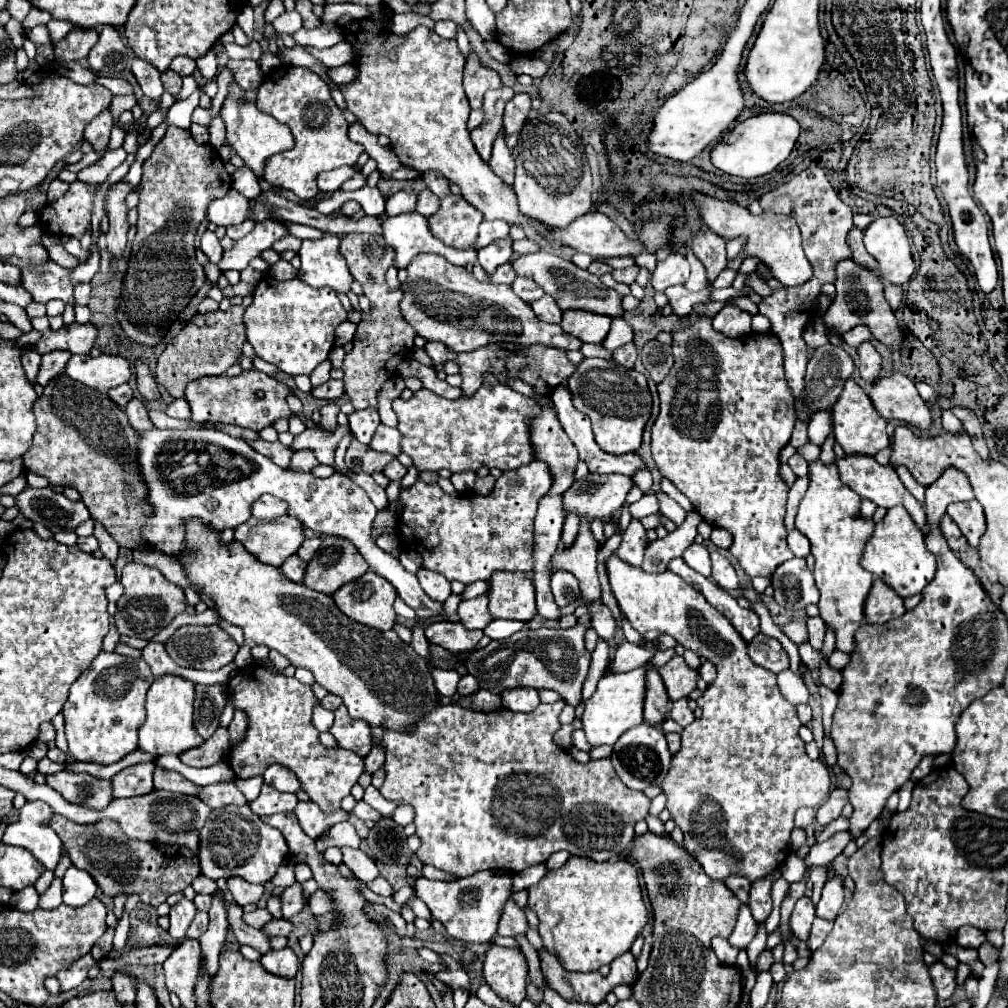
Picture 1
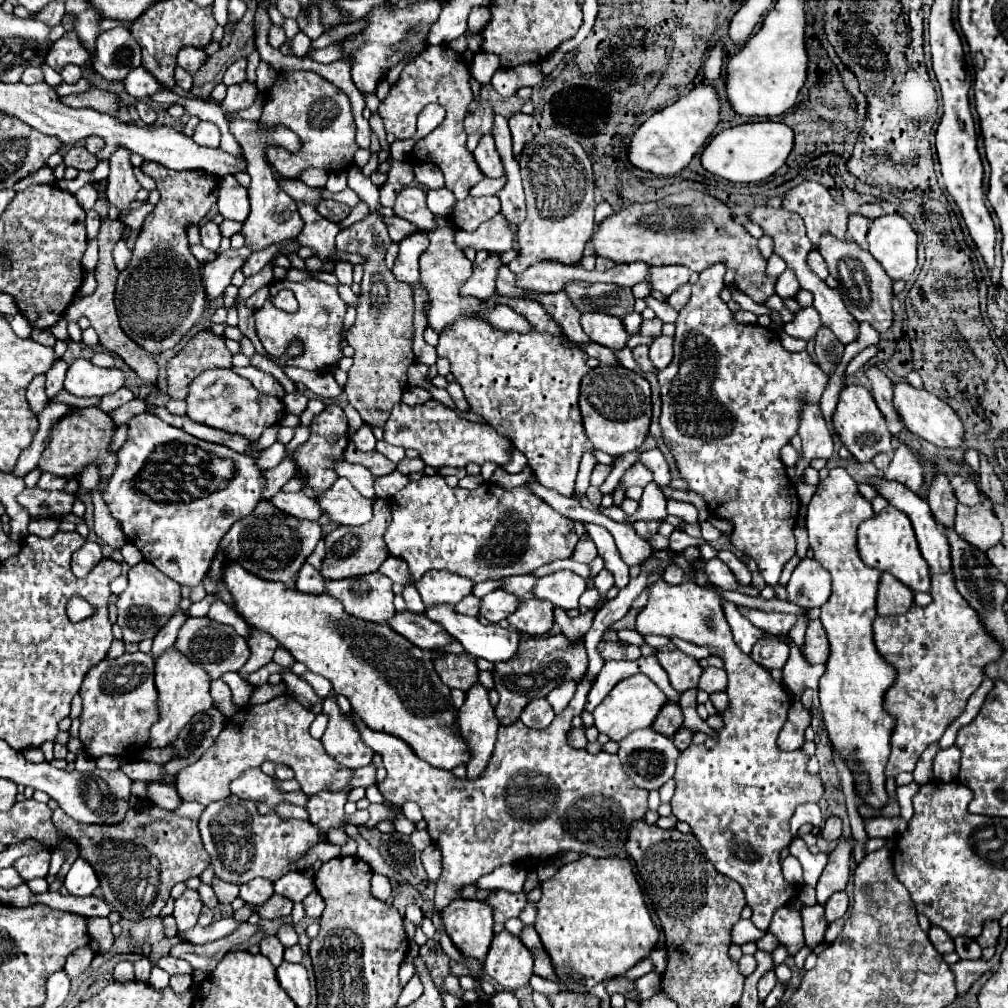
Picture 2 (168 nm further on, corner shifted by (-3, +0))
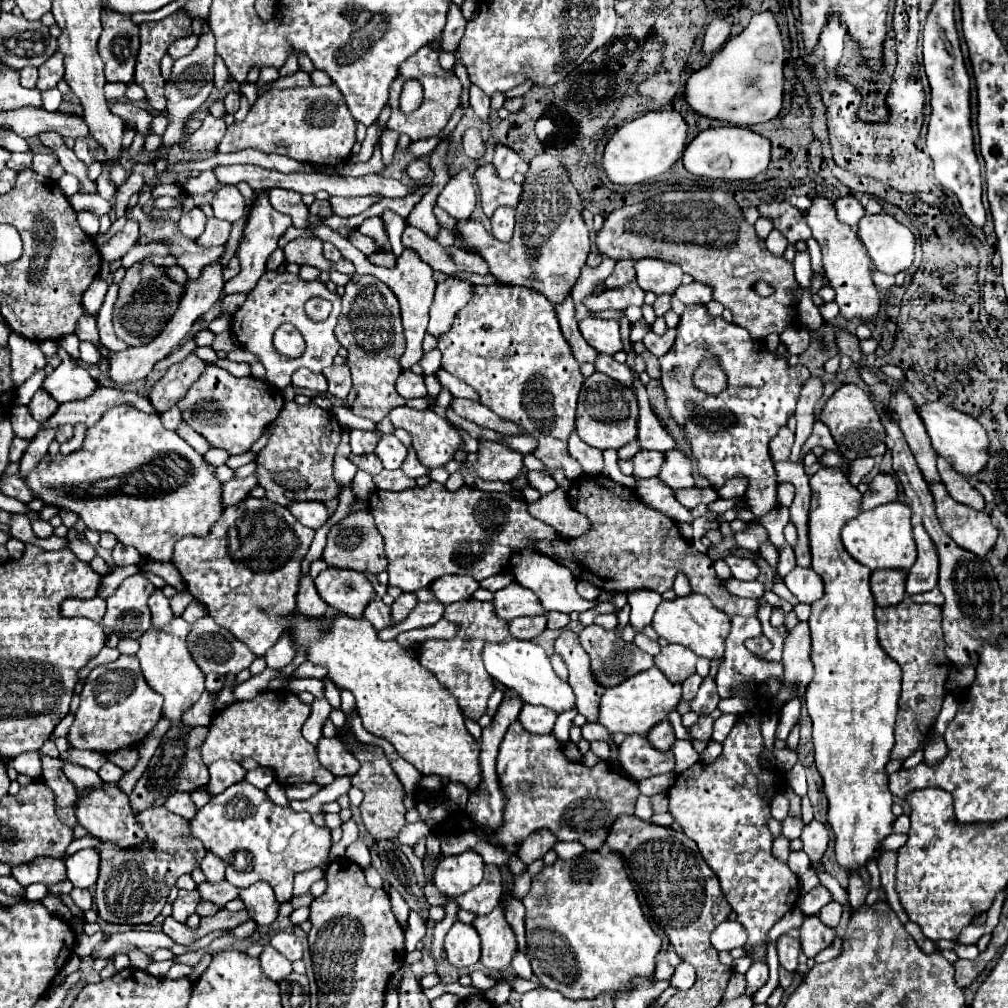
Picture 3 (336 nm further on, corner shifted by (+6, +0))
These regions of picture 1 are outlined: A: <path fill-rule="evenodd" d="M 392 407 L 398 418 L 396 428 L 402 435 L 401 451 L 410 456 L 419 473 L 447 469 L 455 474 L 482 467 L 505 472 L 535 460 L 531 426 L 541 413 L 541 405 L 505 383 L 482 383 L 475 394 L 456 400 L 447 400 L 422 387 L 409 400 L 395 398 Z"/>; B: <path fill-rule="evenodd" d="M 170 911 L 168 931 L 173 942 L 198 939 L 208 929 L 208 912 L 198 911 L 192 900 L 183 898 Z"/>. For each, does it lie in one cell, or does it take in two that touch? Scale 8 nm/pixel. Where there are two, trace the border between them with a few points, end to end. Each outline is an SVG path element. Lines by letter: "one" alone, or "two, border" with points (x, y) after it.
A: one
B: two, border (197, 910), (186, 929), (186, 938)

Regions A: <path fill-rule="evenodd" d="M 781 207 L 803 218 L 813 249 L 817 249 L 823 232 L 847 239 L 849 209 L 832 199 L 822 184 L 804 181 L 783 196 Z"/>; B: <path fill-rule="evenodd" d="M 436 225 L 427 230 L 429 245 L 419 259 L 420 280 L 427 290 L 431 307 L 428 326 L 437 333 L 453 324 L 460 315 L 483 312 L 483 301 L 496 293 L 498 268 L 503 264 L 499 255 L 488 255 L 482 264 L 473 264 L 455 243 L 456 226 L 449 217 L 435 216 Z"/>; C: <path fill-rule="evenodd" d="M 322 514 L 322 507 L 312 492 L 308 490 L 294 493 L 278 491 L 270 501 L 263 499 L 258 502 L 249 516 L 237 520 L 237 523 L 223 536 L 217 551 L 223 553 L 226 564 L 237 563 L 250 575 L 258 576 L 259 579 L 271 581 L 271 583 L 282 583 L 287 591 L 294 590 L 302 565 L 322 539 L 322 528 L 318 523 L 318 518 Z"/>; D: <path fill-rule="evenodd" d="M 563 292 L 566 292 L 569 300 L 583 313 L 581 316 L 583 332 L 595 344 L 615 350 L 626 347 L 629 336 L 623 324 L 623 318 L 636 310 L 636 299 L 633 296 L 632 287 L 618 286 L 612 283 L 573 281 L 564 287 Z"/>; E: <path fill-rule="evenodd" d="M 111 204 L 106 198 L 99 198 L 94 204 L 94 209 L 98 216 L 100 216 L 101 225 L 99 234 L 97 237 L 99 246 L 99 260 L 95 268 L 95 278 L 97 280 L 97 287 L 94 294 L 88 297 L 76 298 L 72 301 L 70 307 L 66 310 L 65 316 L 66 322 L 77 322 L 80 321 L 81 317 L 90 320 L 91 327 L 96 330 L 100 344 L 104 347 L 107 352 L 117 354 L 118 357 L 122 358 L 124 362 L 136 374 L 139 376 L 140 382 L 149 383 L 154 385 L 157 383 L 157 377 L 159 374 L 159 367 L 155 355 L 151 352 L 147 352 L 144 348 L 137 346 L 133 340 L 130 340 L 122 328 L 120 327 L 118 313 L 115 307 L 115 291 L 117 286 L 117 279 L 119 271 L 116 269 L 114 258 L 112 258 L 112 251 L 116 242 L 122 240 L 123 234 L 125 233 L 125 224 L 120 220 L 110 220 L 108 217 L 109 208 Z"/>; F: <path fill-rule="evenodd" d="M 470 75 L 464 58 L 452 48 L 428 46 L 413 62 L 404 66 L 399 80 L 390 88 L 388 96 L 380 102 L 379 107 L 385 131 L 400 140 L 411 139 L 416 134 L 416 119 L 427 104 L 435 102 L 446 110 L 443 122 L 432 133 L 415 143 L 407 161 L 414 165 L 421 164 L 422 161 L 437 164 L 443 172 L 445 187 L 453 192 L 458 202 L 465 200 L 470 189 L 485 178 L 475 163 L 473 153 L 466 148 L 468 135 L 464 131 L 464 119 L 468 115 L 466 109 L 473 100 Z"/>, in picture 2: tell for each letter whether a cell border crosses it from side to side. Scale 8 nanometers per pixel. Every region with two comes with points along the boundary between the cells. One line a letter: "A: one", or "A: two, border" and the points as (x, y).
A: one
B: two, border (473, 264), (470, 276), (458, 290), (462, 296), (470, 296), (482, 301)
C: two, border (268, 501), (295, 517), (317, 522)
D: two, border (583, 313), (596, 311), (616, 315), (622, 319)
E: one
F: one

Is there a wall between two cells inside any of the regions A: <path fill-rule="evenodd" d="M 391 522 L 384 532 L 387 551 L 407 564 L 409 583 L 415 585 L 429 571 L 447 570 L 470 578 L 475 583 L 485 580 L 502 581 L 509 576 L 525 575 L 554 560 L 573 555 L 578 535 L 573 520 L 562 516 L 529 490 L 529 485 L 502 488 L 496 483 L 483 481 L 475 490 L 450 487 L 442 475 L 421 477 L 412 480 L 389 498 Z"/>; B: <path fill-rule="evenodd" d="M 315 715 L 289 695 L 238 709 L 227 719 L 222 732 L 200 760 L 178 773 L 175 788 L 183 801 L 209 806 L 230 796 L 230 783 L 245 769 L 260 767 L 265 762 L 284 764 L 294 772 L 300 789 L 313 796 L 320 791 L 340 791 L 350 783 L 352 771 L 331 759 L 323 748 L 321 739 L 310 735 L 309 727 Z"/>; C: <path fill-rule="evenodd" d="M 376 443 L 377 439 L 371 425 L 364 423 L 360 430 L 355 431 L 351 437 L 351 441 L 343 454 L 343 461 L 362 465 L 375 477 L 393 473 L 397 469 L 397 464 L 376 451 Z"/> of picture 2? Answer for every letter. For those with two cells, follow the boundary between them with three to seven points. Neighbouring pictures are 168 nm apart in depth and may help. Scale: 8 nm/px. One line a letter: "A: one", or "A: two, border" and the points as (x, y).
A: one
B: one
C: two, border (351, 440), (358, 450), (374, 450)

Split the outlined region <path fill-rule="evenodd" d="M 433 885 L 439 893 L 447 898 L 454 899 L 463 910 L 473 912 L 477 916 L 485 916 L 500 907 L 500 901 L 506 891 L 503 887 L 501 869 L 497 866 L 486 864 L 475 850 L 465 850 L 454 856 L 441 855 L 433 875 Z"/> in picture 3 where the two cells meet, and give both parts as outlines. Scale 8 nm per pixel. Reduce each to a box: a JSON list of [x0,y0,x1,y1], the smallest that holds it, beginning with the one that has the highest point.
[[433,850,486,898],[454,864,506,916]]

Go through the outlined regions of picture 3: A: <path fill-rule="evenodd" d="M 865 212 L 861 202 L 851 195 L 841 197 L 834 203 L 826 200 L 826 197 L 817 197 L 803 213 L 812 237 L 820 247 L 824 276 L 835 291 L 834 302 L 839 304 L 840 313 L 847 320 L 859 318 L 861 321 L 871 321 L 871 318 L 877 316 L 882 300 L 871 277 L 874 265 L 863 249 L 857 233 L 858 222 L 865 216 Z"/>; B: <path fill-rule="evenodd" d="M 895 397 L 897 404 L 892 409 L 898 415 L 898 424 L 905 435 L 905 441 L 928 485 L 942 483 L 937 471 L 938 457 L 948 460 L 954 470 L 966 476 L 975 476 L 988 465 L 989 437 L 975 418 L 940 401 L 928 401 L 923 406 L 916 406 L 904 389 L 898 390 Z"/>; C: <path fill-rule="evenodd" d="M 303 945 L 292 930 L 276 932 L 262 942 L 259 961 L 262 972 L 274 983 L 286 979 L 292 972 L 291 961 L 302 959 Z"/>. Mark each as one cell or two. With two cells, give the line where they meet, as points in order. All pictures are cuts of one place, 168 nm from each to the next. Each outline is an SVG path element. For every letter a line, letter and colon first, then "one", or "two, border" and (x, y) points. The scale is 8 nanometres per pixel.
A: two, border (834, 203), (836, 217), (856, 232)
B: two, border (916, 406), (916, 413), (930, 439), (933, 450), (938, 456)
C: two, border (267, 939), (278, 951), (290, 961)

